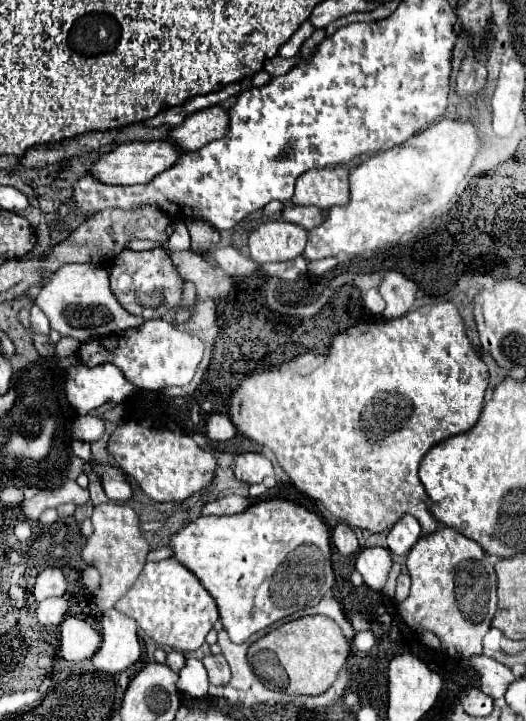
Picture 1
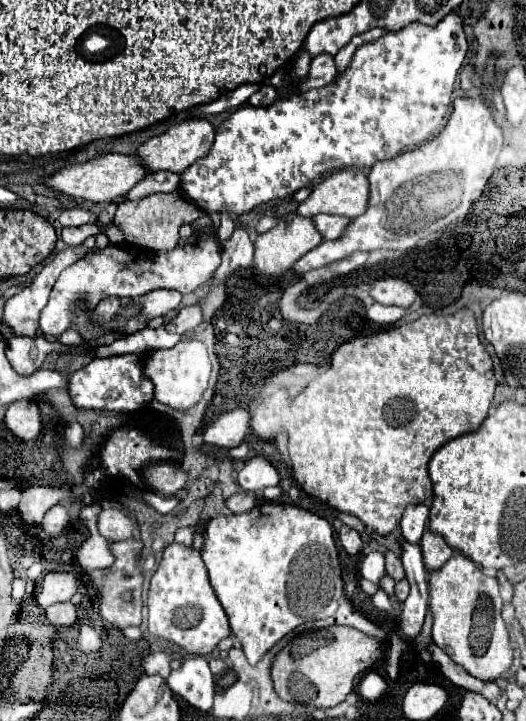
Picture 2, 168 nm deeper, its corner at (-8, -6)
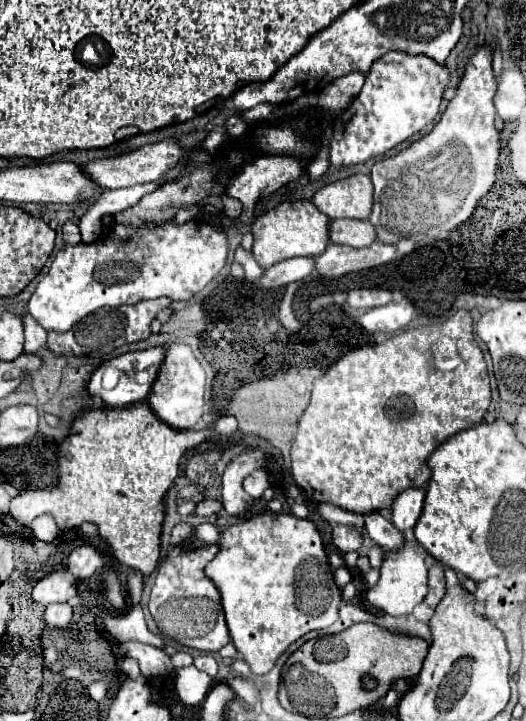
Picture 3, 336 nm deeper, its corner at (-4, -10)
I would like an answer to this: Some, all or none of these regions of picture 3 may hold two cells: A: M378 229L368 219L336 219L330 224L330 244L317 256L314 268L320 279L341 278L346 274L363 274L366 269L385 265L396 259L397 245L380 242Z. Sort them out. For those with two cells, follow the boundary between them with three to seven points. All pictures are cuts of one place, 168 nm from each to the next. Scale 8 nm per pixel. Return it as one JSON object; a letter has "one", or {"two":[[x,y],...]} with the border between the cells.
{"A":{"two":[[378,239],[375,239],[365,247],[358,248],[341,243],[330,243]]}}

